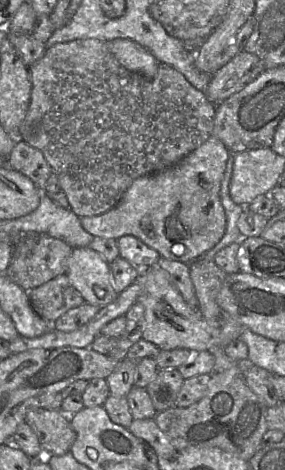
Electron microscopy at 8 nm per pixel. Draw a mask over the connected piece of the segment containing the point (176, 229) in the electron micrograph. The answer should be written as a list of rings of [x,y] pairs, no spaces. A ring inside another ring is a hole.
[[[212,135],[206,142],[204,142],[201,146],[199,146],[193,152],[188,154],[186,157],[184,157],[175,166],[166,169],[160,173],[150,176],[143,176],[136,179],[123,194],[122,198],[120,199],[120,201],[117,203],[116,206],[114,206],[112,209],[110,209],[109,211],[103,214],[80,218],[81,225],[83,229],[93,237],[117,240],[120,237],[126,235],[134,236],[139,240],[141,240],[149,248],[155,250],[160,255],[160,257],[171,261],[183,262],[189,265],[193,261],[204,256],[209,250],[211,250],[214,246],[216,246],[219,243],[219,241],[222,239],[223,235],[225,234],[227,219],[220,198],[220,187],[230,154],[231,152],[225,147],[223,142],[220,139],[218,139],[216,136]]]

